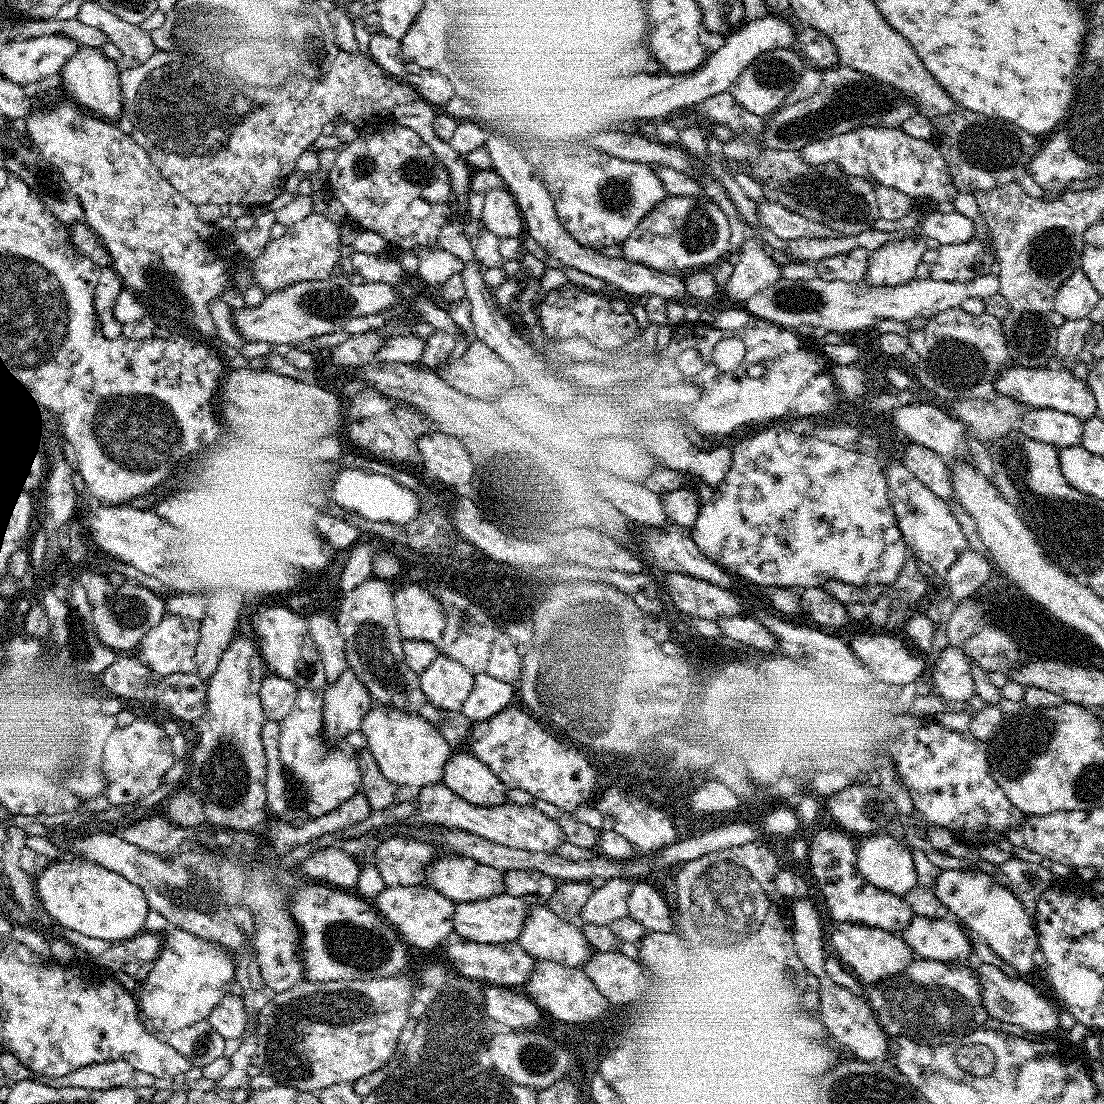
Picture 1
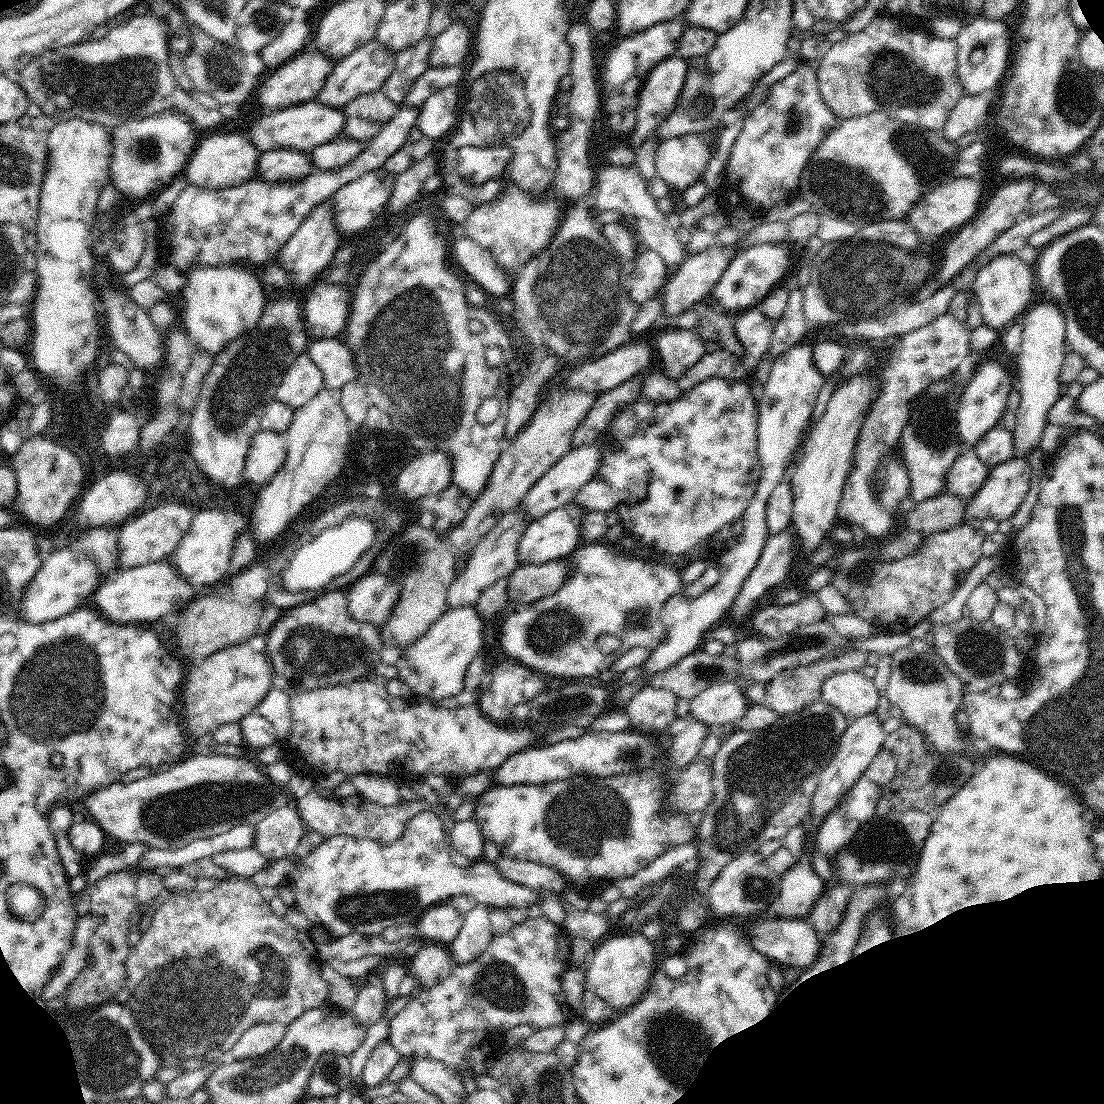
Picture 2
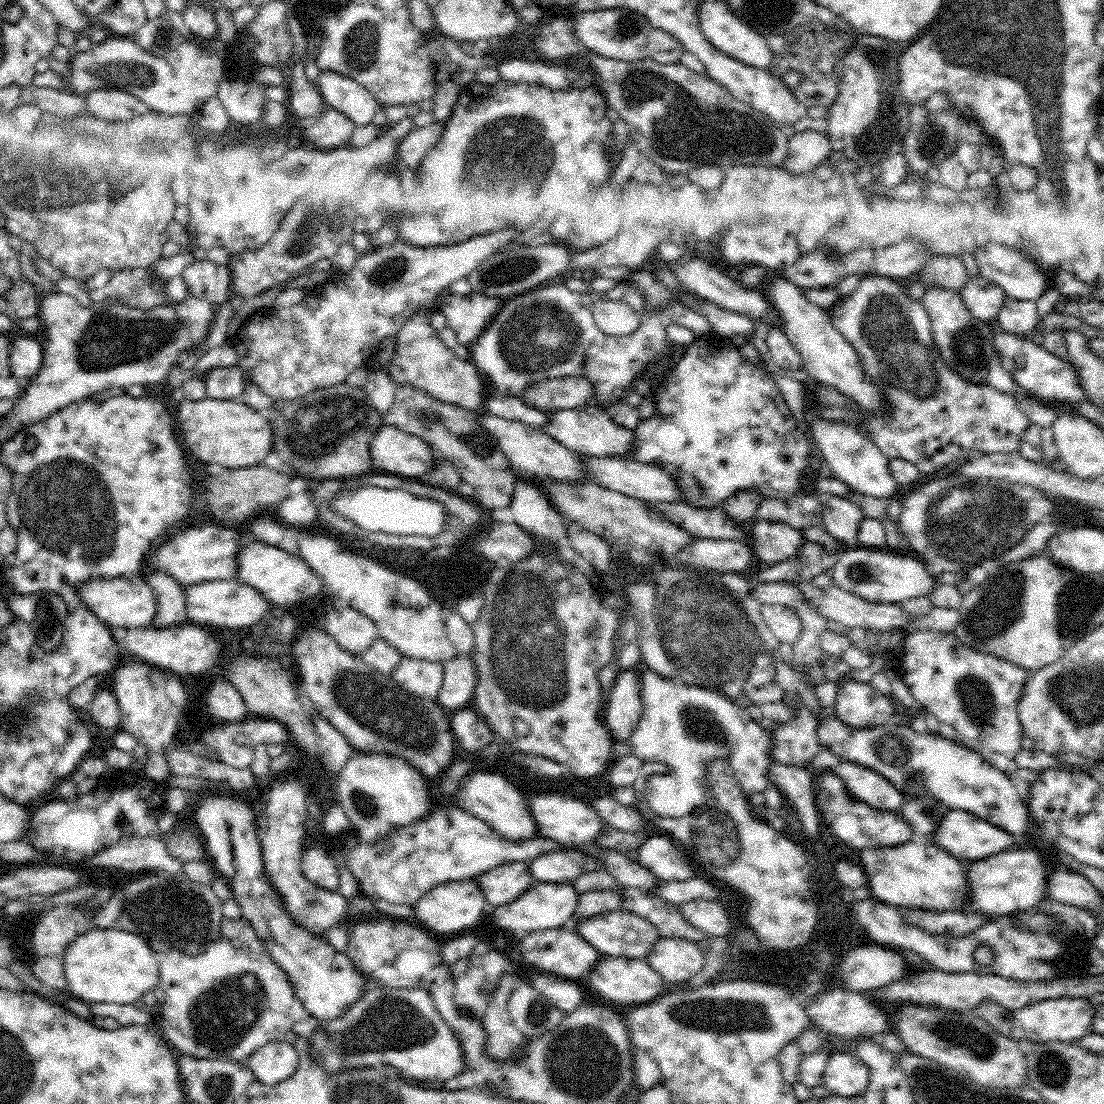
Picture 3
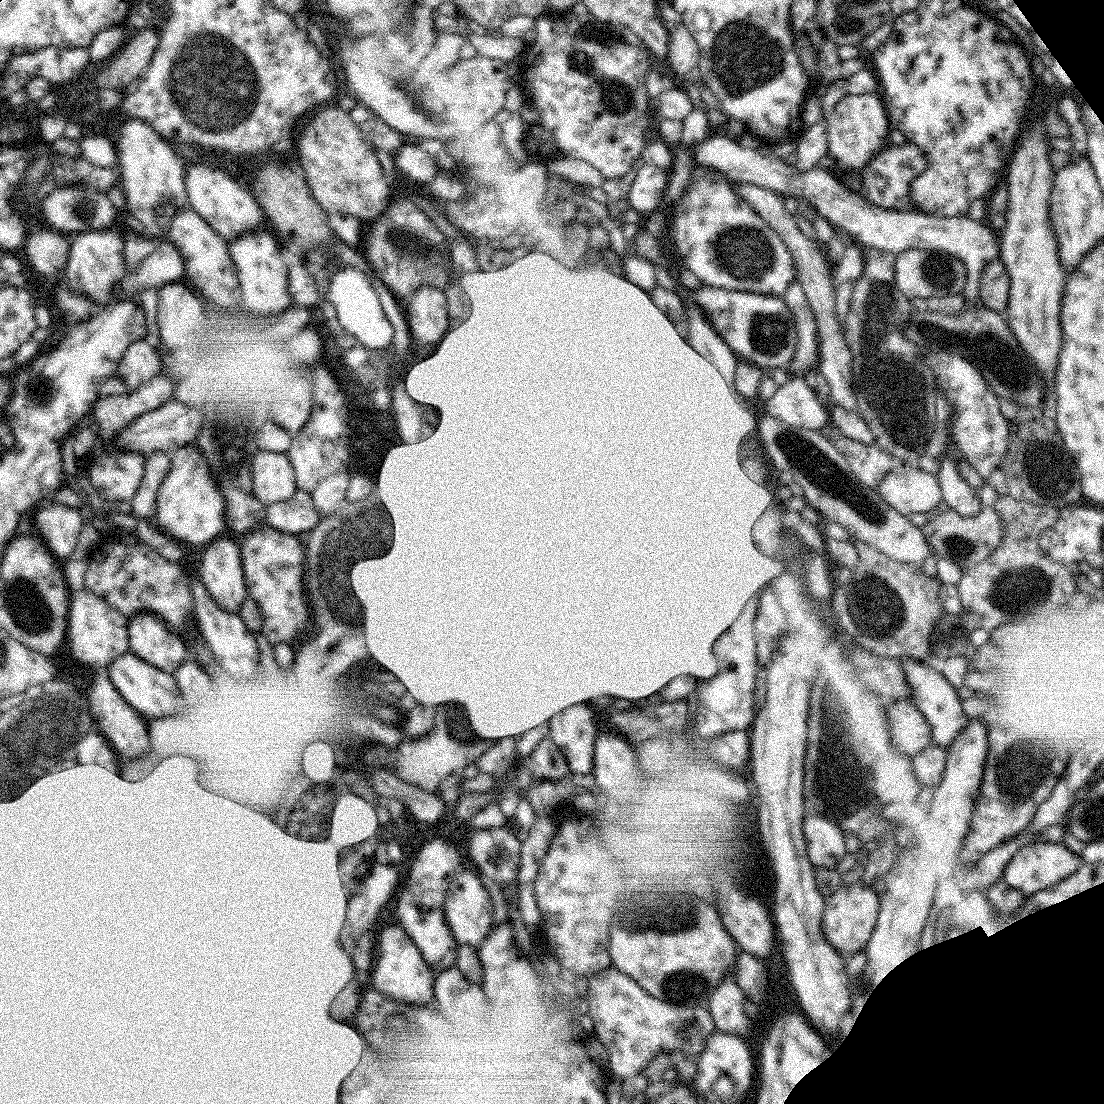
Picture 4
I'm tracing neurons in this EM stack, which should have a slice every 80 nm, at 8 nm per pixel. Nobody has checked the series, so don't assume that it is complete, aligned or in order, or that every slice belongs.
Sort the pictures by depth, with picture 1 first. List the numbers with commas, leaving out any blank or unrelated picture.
1, 4, 2, 3

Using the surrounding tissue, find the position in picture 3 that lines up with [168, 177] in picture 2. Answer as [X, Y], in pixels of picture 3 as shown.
[386, 918]

